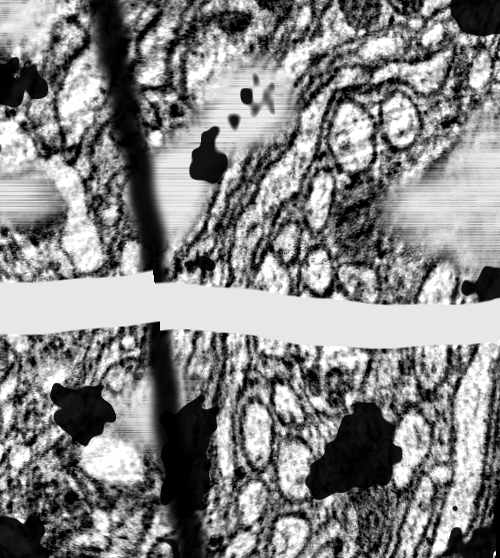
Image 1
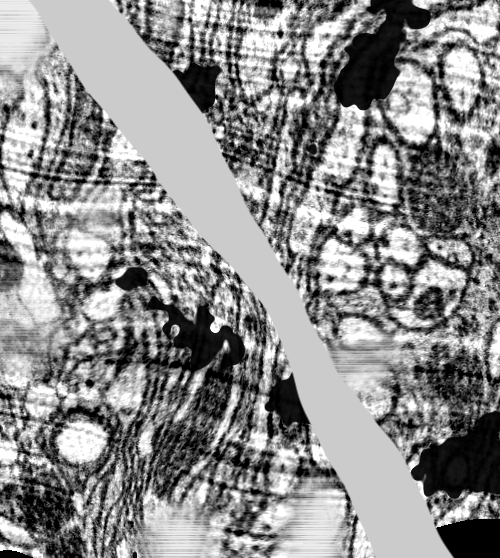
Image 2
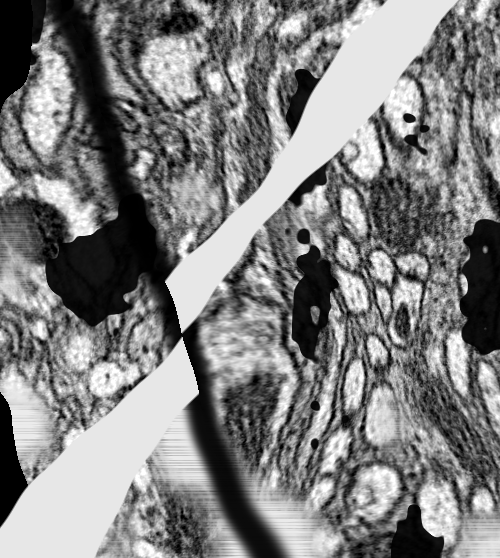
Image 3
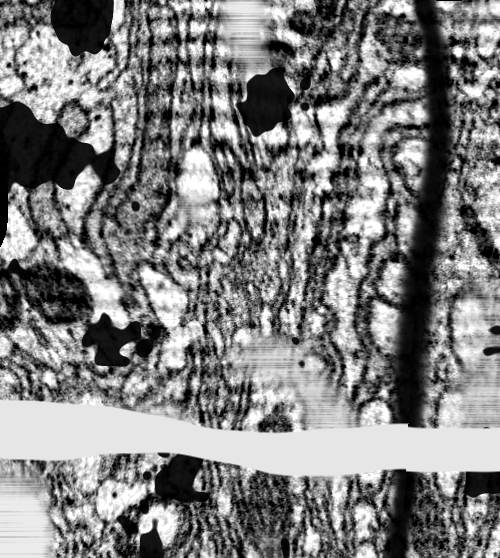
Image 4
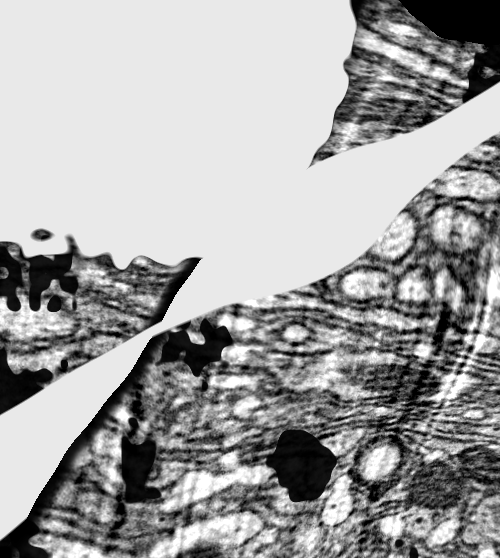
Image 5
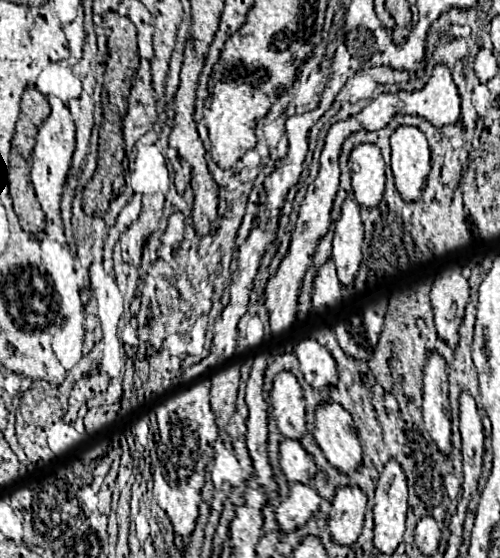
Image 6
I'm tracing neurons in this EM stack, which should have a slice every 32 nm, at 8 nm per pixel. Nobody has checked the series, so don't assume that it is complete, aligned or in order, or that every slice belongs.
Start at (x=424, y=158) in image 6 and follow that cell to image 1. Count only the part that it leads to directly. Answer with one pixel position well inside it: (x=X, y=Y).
(x=401, y=127)

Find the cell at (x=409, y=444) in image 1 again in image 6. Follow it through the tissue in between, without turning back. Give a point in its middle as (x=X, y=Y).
(x=436, y=408)

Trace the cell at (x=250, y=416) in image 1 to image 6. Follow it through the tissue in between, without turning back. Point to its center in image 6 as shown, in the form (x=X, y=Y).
(x=287, y=397)

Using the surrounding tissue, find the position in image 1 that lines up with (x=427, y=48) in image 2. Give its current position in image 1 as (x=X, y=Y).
(x=372, y=97)

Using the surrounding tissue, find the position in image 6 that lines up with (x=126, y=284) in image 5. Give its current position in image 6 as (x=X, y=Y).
(x=276, y=202)

